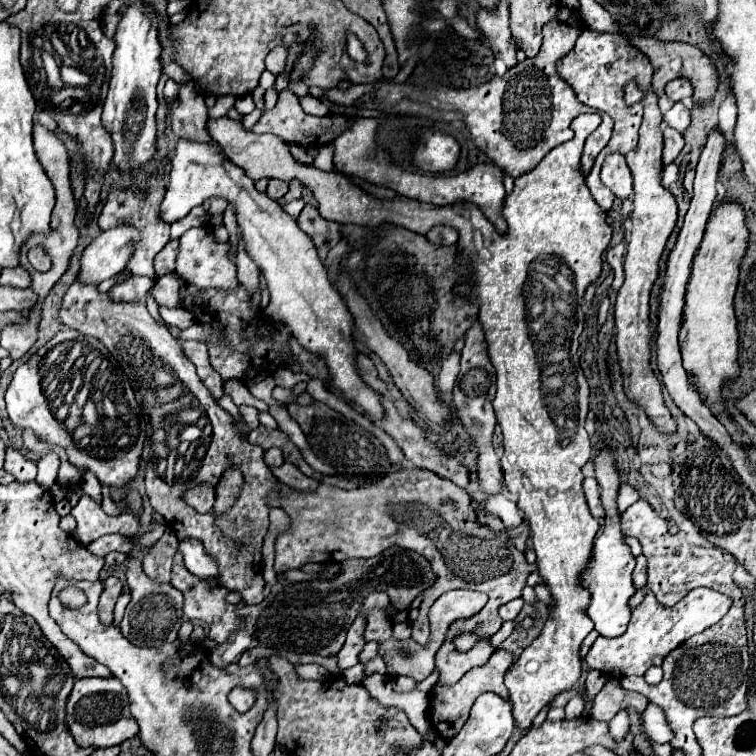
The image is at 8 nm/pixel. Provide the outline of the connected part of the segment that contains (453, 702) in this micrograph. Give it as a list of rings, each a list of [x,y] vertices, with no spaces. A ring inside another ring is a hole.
[[[495,649],[485,665],[469,669],[469,673],[465,673],[465,677],[461,677],[455,685],[451,685],[451,687],[437,687],[437,689],[431,691],[431,705],[429,705],[431,711],[429,711],[429,715],[431,715],[433,727],[439,731],[439,735],[443,739],[451,739],[451,737],[455,737],[459,733],[459,729],[463,727],[463,723],[469,717],[469,711],[471,711],[475,699],[481,693],[493,691],[493,693],[499,693],[501,697],[507,697],[503,675],[511,667],[511,663],[513,663],[513,655],[511,653],[507,653],[505,649]]]

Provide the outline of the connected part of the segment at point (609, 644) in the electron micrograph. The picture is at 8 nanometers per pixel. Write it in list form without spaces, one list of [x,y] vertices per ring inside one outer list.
[[[705,587],[689,591],[673,607],[663,607],[653,593],[647,593],[643,603],[633,609],[625,635],[617,639],[605,639],[599,635],[591,645],[585,661],[591,669],[597,669],[605,675],[643,675],[651,665],[661,665],[665,655],[679,643],[723,619],[731,609],[731,603],[733,601],[727,595]]]

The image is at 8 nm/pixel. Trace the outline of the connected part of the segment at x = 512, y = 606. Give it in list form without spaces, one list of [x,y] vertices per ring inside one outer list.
[[[515,599],[515,601],[507,603],[507,605],[501,605],[499,607],[499,617],[503,621],[511,621],[511,619],[517,617],[517,613],[521,611],[521,607],[523,607],[523,599]]]

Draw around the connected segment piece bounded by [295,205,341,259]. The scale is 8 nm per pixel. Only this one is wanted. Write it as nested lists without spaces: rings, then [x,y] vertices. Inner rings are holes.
[[[305,205],[305,209],[301,211],[301,215],[295,221],[315,241],[321,259],[341,239],[341,235],[339,235],[339,223],[329,221],[329,219],[323,219],[319,215],[317,207],[313,207],[313,205]]]

